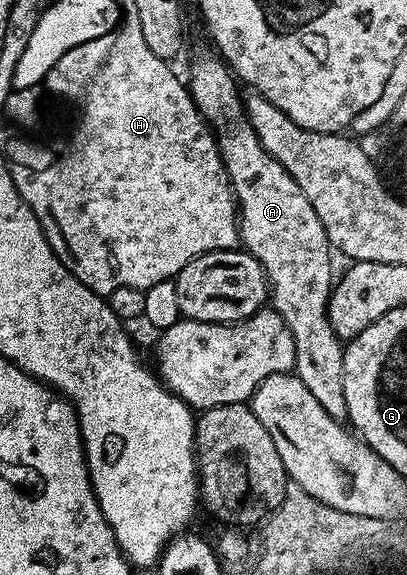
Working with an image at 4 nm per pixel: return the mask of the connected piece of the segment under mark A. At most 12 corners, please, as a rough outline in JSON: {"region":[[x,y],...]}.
{"region":[[217,53],[188,89],[216,131],[241,245],[296,344],[293,373],[349,417],[324,224],[266,151]]}

